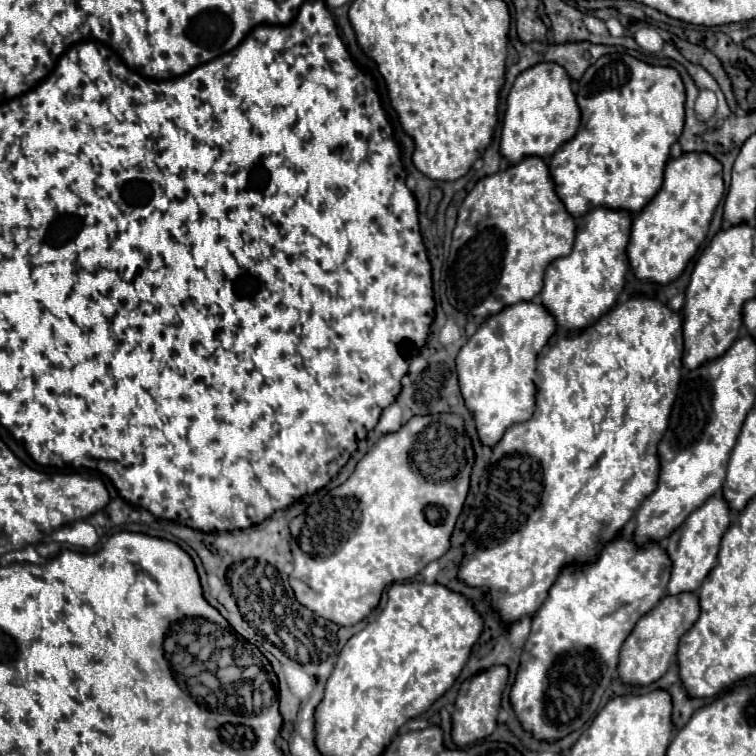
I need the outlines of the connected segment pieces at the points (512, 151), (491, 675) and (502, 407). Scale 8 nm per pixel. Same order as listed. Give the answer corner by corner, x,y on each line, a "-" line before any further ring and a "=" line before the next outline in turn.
541,62
539,66
531,66
531,70
519,74
507,96
499,152
509,160
511,166
529,156
539,156
545,160
553,156
563,142
569,142
577,134
579,126
581,110
575,102
575,94
571,92
571,80
567,72
559,64
=
493,666
485,672
475,674
473,678
465,680
459,688
459,696
455,700
455,710
451,714
451,740
455,742
457,748
471,746
483,738
487,738
495,726
497,726
497,712
499,712
499,702
503,688
507,684
507,668
505,666
=
519,302
519,304
513,304
513,306
507,306
505,310
501,310
495,316
487,318
481,324
481,328
459,350
459,354
455,358
455,366
457,366
461,396
463,396
465,408
471,412
471,416
475,420
479,440
485,446
493,448
503,438
507,428
531,418
531,414
535,410
533,376
535,376
537,354
547,344
547,340
553,336
555,328
557,326
555,326
553,316
539,302

